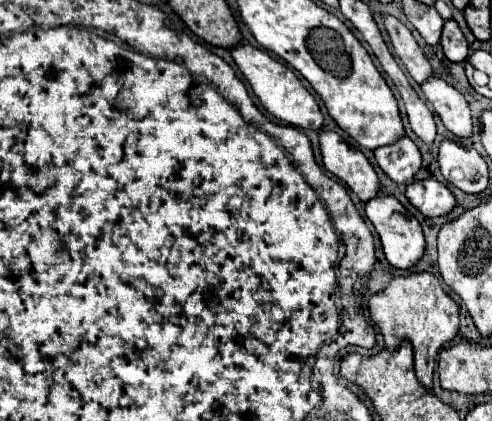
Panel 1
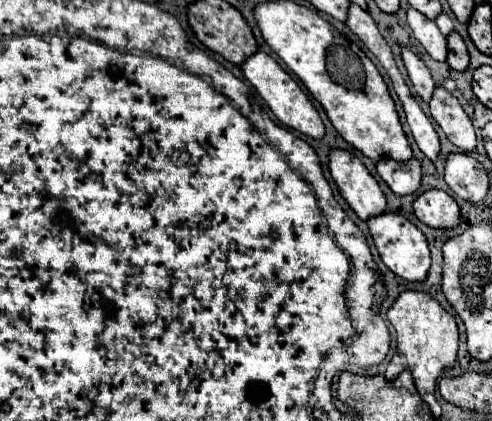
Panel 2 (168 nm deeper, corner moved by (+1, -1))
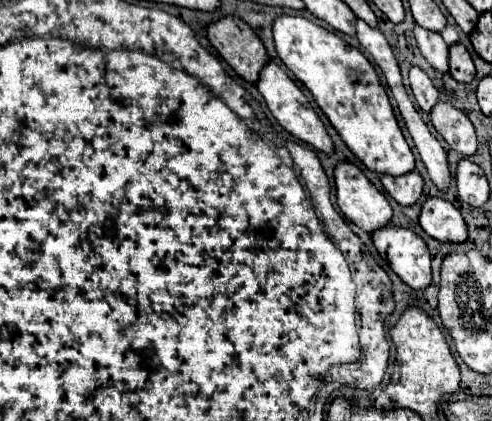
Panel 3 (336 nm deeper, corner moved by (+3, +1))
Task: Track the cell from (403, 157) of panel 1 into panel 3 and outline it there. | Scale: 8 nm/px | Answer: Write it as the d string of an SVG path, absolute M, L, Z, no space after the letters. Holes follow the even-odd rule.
M411 170L403 176L385 176L381 174L381 184L389 192L389 196L401 206L411 206L423 192L423 178L417 170Z

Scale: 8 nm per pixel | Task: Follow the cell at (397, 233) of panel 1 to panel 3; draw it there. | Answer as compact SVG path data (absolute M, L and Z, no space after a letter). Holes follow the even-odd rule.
M385 226L371 234L373 244L389 268L413 290L431 284L431 258L427 244L413 230L403 226Z

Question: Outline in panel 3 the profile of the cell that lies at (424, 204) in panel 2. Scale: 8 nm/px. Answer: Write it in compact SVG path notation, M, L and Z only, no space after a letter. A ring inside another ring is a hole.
M439 196L425 200L419 224L429 236L441 242L463 242L467 238L467 226L461 212L451 202Z

